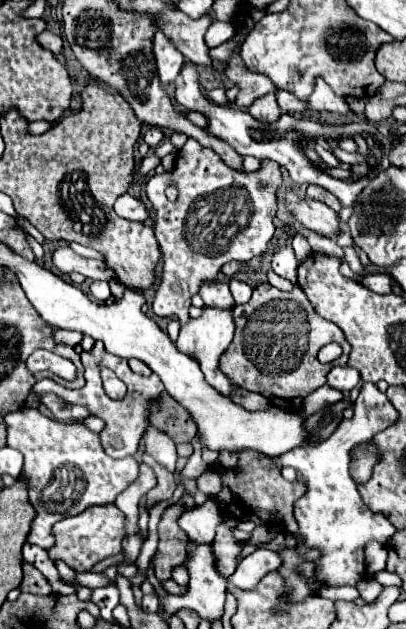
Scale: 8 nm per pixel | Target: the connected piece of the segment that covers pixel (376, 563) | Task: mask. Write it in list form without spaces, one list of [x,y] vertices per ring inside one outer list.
[[[375,540],[365,545],[365,561],[367,561],[367,575],[373,577],[375,573],[385,569],[385,561],[387,561],[387,547]]]

